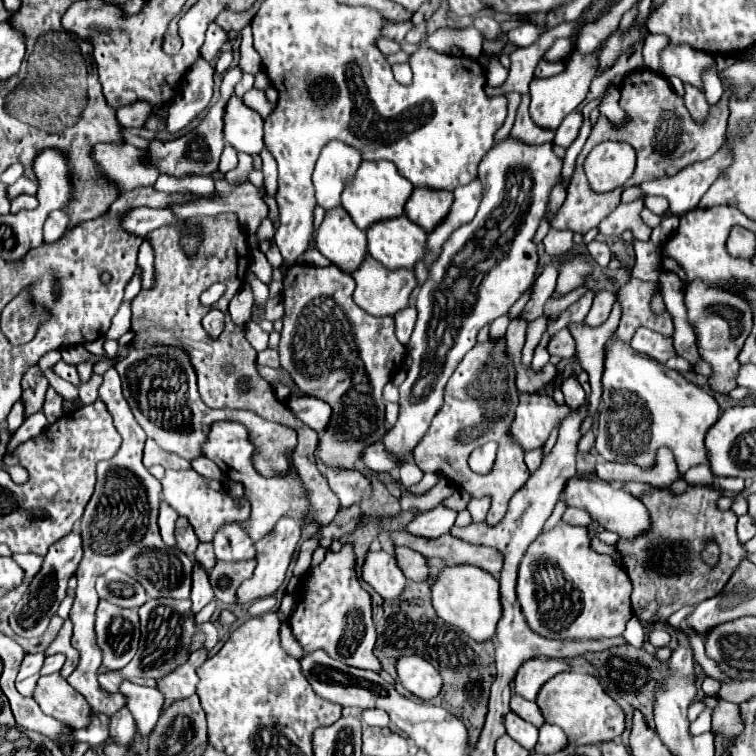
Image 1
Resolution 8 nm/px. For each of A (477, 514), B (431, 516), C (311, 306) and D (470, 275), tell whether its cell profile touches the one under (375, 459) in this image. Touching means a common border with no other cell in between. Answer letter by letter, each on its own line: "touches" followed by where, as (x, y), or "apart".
A: apart
B: apart
C: touches (367, 445)
D: touches (385, 450)

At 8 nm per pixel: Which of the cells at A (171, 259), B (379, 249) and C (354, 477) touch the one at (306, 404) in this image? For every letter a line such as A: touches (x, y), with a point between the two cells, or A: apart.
A: touches (300, 418)
B: apart
C: apart

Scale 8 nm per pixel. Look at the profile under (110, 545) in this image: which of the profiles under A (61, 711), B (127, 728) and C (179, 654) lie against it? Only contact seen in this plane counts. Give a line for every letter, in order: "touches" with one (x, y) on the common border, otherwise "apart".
A: touches (80, 694)
B: touches (117, 710)
C: touches (169, 597)

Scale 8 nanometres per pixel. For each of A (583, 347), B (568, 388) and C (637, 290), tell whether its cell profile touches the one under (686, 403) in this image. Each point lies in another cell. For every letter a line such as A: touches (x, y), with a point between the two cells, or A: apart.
A: touches (601, 376)
B: apart
C: touches (621, 339)

